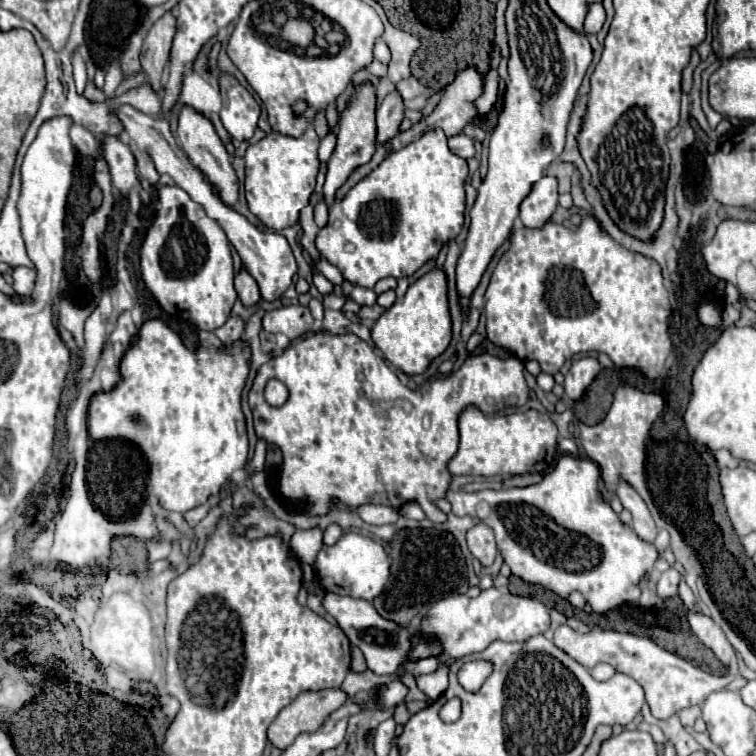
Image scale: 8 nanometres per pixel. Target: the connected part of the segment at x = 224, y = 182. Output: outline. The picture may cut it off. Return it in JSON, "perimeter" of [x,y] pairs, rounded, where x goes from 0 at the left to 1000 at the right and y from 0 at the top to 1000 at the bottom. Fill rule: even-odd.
{"perimeter":[[[242,142],[239,152],[237,152],[237,168],[234,168],[234,184],[237,184],[237,194],[245,200],[245,205],[250,208],[250,213],[255,216],[255,221],[261,221],[269,234],[284,247],[290,263],[308,274],[313,269],[313,247],[316,247],[316,237],[306,221],[306,210],[303,202],[298,197],[298,192],[292,189],[292,184],[287,184],[287,176],[282,173],[282,165],[276,163],[276,157],[271,157],[266,149],[261,149],[255,142]]]}

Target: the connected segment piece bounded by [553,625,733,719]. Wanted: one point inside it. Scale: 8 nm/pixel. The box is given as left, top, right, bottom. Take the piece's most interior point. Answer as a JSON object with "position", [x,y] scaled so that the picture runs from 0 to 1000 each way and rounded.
{"position":[888,903]}

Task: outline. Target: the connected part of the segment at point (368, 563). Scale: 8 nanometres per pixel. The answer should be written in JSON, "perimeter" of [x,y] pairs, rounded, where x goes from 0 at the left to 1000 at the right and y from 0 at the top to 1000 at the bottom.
{"perimeter":[[[462,702],[443,721],[438,721],[438,724],[427,721],[427,726],[422,729],[422,734],[417,739],[414,753],[417,753],[422,771],[427,763],[425,774],[430,782],[493,795],[507,782],[509,769],[515,766],[515,737],[504,718],[499,718],[491,710],[483,710],[478,705]]]}

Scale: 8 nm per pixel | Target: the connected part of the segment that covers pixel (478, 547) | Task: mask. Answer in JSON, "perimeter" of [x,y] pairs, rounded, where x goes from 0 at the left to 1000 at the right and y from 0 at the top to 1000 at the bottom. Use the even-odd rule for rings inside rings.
{"perimeter":[[[631,692],[618,702],[618,721],[626,737],[636,742],[639,750],[652,747],[655,734],[657,734],[657,721],[655,721],[655,708],[652,700],[642,692]]]}

